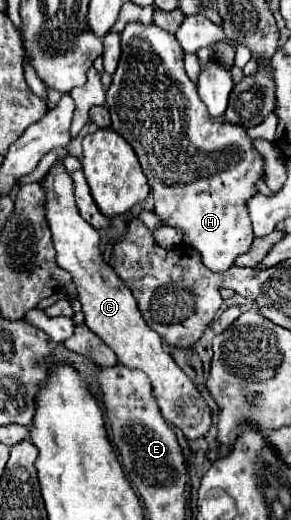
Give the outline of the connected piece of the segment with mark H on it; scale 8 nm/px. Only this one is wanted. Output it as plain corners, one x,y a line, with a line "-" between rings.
129,23
125,27
125,31
121,33
121,49
123,49
123,55
121,55
121,61
119,61
119,67
117,71
113,73
113,81
111,81
111,87
107,89
107,105
109,105
109,113
111,113
111,129
117,131
131,147
133,151
137,153
139,157
139,163
143,167
143,173
145,177
149,179
149,185
153,189
153,197
155,197
155,213
157,217
163,221
163,225
169,225
177,231
181,231
183,235
183,241
193,247
195,251
201,253
201,259
205,263
205,267
209,267
211,271
215,273
221,273
221,271
227,271
235,257
237,255
243,255
247,253
247,249
251,247
253,243
253,229
251,229
251,219
249,219
249,211
247,211
247,201
257,195
257,181
265,179
265,163
263,163
263,157
255,151
253,147
253,141
249,139
247,131
241,127
241,125
233,125
229,123
225,117
211,117
205,103
199,99
197,95
197,87
195,83
187,77
185,73
185,67
183,67
183,49
179,45
179,41
175,39
175,35
159,29
157,25
141,25
141,23

